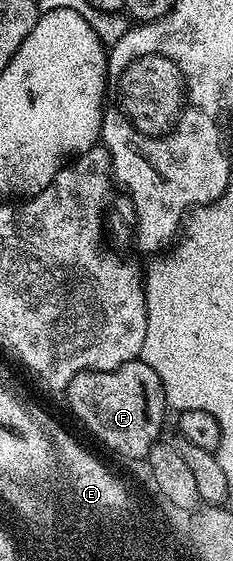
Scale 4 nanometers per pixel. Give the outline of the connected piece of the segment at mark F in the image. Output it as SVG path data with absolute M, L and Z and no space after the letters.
M141 359L121 363L109 371L81 371L73 375L65 396L71 413L104 445L123 457L146 458L147 452L160 440L163 416L169 413L165 391L157 371Z

